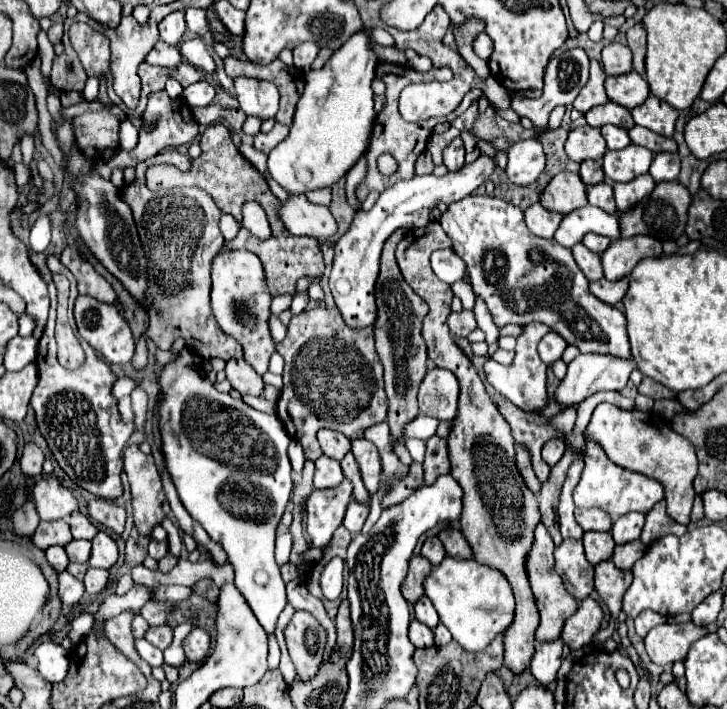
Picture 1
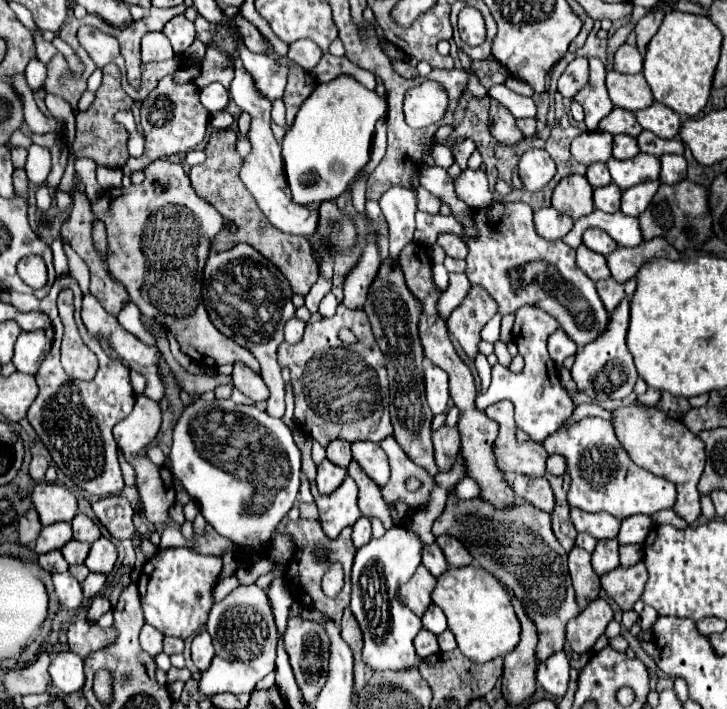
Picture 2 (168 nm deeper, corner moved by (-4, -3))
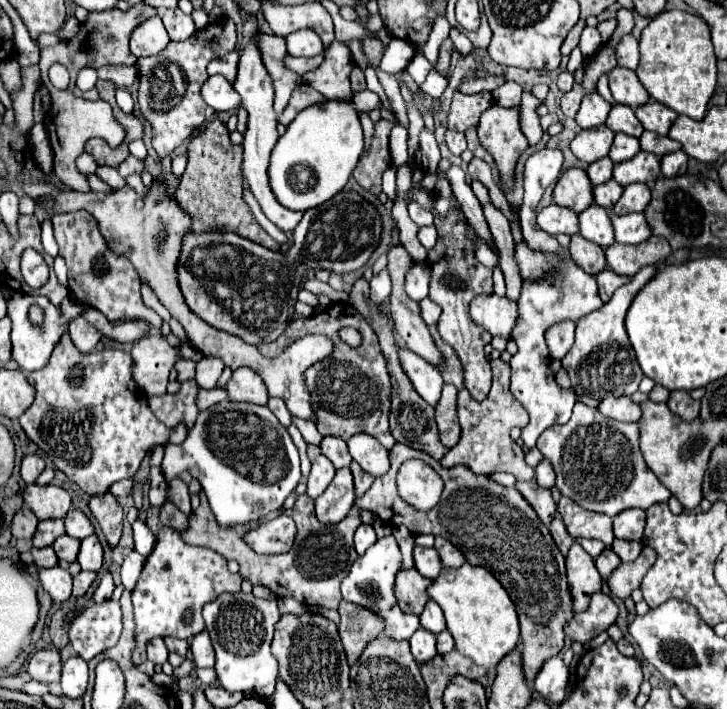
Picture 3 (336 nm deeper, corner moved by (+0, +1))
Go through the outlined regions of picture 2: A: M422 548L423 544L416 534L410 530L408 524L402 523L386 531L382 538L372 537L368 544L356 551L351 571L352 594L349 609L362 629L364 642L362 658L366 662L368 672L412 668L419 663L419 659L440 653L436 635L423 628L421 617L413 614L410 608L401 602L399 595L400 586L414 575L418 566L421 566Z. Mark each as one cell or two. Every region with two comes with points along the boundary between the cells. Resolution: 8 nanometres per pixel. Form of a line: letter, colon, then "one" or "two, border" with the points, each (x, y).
A: two, border (422, 627), (412, 642), (414, 651), (419, 658)

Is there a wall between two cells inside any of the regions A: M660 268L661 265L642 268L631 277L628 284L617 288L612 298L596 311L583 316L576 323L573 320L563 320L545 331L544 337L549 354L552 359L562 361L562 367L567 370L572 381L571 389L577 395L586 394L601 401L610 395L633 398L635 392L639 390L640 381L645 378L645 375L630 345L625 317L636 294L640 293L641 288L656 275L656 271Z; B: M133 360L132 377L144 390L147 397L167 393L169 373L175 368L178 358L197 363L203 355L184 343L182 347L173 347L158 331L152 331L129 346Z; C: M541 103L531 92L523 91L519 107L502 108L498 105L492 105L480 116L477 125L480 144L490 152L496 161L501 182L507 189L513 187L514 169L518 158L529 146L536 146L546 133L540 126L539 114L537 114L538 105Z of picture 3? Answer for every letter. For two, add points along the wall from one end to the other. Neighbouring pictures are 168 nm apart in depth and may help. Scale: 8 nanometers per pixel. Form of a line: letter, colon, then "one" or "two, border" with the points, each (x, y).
A: two, border (575, 323), (573, 343), (561, 358), (562, 360)
B: one
C: two, border (519, 107), (518, 122), (520, 130), (529, 145)

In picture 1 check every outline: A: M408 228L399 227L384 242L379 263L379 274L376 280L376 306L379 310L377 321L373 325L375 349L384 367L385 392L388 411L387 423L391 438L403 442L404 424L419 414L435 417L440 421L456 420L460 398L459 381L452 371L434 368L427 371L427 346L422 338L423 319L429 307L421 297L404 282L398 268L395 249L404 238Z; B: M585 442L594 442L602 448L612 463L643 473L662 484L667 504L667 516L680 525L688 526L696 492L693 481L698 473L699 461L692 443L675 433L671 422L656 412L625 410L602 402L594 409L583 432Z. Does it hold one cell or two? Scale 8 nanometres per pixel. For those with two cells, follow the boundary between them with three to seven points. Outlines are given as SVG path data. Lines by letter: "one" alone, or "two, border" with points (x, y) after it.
A: two, border (427, 371), (416, 393), (419, 413)
B: one

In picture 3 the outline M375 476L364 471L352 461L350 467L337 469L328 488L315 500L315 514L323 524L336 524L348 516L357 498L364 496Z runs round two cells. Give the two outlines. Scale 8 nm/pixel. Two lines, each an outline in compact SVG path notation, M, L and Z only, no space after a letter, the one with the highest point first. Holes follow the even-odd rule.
M352 461L349 468L352 472L353 482L355 484L355 495L357 498L361 498L365 492L371 488L375 476L367 474L356 461Z
M349 467L337 469L328 488L315 500L315 514L323 524L336 524L352 510L357 497Z

